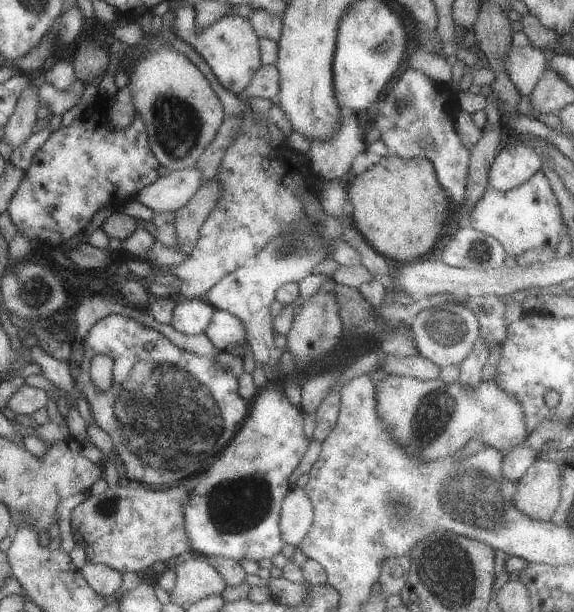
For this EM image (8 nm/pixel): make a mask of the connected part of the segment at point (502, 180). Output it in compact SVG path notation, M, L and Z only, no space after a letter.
M517 142L507 145L489 167L489 188L507 191L517 187L539 172L542 163L541 155L533 148Z

